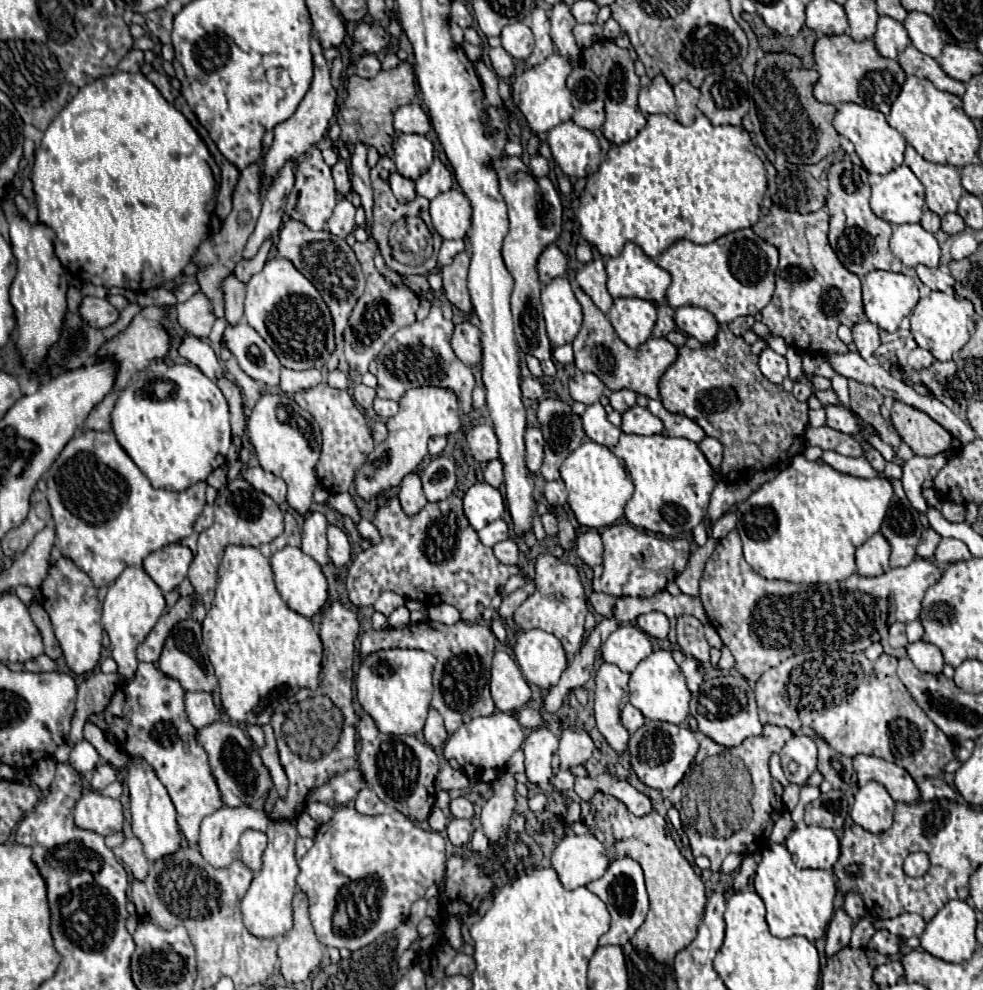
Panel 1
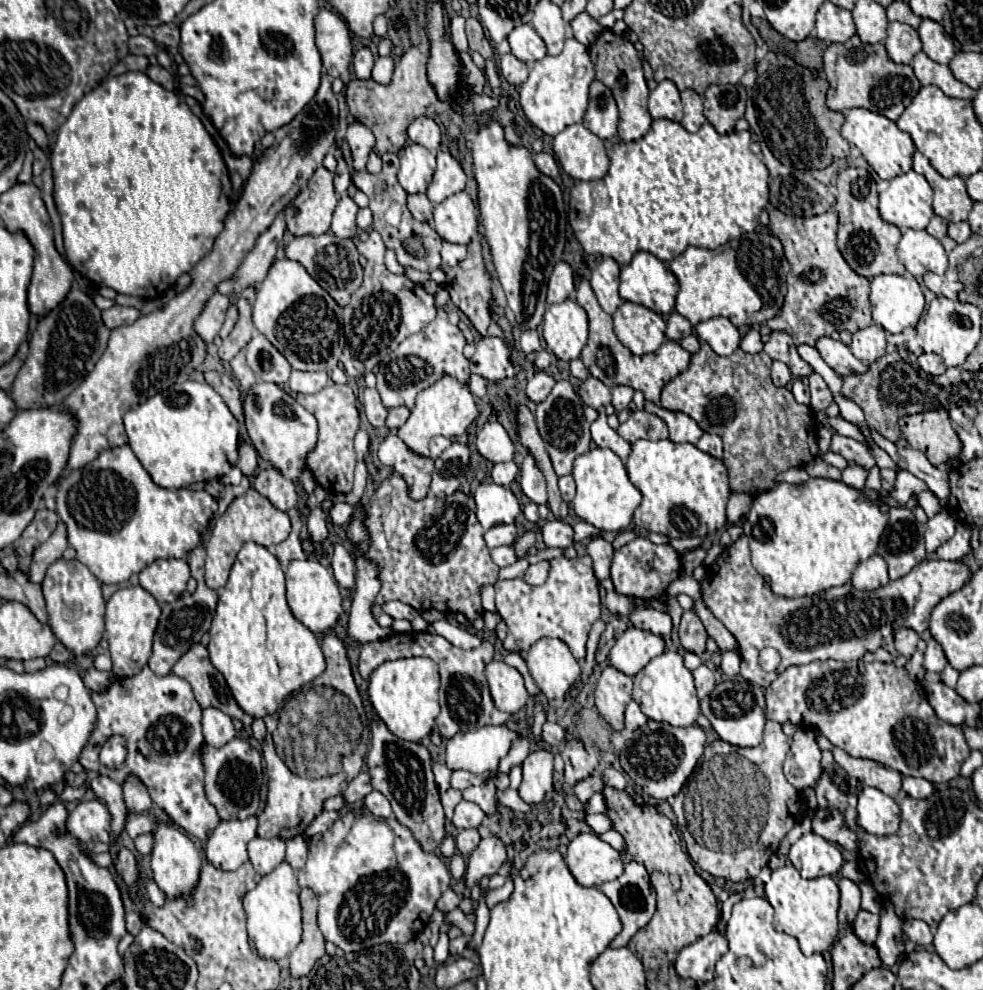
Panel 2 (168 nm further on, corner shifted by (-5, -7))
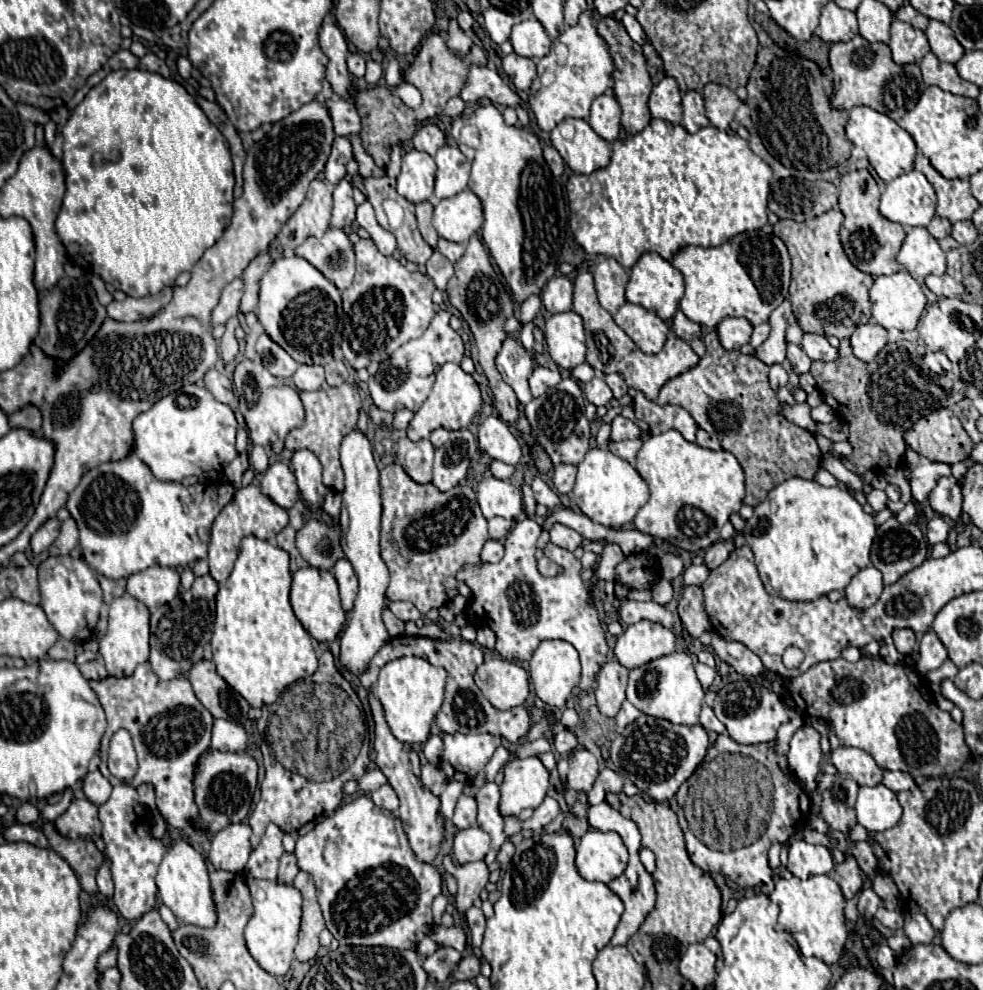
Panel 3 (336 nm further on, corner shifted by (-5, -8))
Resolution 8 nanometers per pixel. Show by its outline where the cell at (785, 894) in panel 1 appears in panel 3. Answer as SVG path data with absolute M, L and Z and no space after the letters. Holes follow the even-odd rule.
M813 875L811 879L779 879L771 899L779 903L779 923L797 941L799 951L805 957L817 957L827 965L839 961L847 939L847 921L843 913L845 897L841 887L829 875Z

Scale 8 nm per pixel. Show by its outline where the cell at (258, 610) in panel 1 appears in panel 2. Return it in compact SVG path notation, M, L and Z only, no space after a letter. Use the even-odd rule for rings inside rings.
M253 542L243 544L227 584L219 590L219 602L209 634L211 640L207 650L213 666L223 674L239 708L253 718L265 718L267 714L277 712L279 702L283 702L291 692L313 682L325 670L325 656L315 634L303 626L287 606L285 578L279 560L265 546Z

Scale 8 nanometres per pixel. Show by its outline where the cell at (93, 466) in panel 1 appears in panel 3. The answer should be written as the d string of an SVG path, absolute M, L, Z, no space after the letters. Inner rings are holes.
M135 455L115 461L103 463L91 471L87 471L81 483L71 491L67 509L79 525L79 541L83 547L83 559L99 573L109 579L129 577L147 567L187 567L197 559L207 559L207 545L211 535L211 525L223 505L231 497L223 495L219 485L215 483L197 483L197 485L181 485L175 481L159 481L151 473L151 469Z

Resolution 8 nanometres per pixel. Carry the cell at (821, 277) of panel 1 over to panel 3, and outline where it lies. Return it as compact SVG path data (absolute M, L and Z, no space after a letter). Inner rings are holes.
M831 209L821 217L797 223L791 219L779 219L773 225L773 233L781 237L791 255L793 271L789 285L789 299L793 303L793 313L799 319L799 325L805 333L819 333L831 337L837 333L837 327L855 327L857 323L871 321L871 303L869 289L873 277L859 271L845 255L839 229L843 223L843 213Z

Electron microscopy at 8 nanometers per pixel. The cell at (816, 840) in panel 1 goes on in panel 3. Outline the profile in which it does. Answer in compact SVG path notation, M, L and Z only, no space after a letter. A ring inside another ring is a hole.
M799 839L789 845L787 869L799 879L807 879L811 875L823 875L833 869L833 857L827 847L811 845Z

